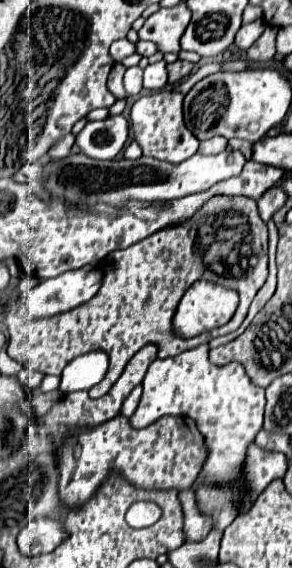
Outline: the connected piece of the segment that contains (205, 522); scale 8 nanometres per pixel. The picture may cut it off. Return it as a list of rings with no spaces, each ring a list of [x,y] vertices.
[[[185,488],[179,492],[179,500],[183,506],[183,514],[185,514],[185,534],[189,542],[199,542],[203,540],[209,530],[211,530],[211,516],[203,514],[197,506],[195,500],[195,490],[193,488]]]

